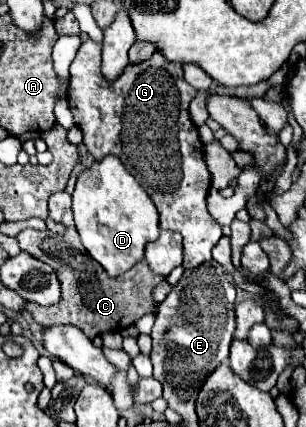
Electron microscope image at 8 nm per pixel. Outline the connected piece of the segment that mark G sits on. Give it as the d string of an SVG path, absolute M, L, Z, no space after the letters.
M94 41L82 43L76 53L76 59L70 65L70 85L68 85L68 103L74 115L74 123L84 133L84 145L94 155L96 161L102 161L106 155L118 157L126 171L136 177L136 181L146 189L154 201L160 215L160 229L176 231L184 237L184 271L210 261L212 247L222 237L222 227L208 213L208 189L210 189L210 171L204 163L202 141L198 137L196 125L190 119L188 105L196 97L196 89L186 83L182 75L182 65L162 61L160 53L154 53L150 61L140 65L128 65L118 81L106 81L100 73L100 45Z

